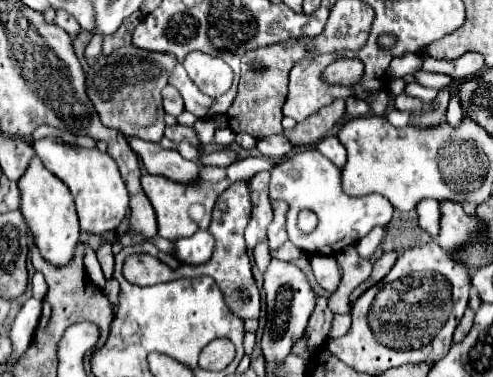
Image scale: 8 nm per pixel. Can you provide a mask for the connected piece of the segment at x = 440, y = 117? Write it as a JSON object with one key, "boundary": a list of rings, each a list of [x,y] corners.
{"boundary":[[[449,87],[439,89],[437,97],[429,103],[409,97],[409,95],[397,95],[395,97],[395,109],[399,111],[409,111],[411,113],[411,125],[415,127],[437,127],[445,121],[447,113],[447,103],[449,103]]]}

